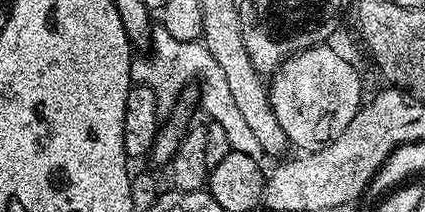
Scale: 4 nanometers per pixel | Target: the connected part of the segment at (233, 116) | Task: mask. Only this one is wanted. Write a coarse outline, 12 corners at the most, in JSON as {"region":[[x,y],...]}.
{"region":[[152,28],[131,78],[150,86],[160,110],[181,86],[201,81],[201,103],[234,152],[256,156],[255,139],[224,72],[200,40]]}

